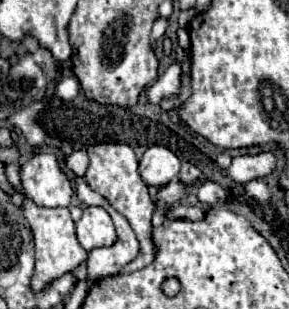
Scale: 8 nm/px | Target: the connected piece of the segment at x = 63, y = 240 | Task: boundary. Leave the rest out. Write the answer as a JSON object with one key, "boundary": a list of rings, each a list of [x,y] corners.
{"boundary":[[[25,199],[21,211],[29,221],[35,239],[35,271],[31,277],[31,289],[39,293],[45,287],[49,287],[57,277],[75,271],[87,259],[87,251],[79,245],[75,237],[75,223],[71,219],[69,209],[37,207],[35,203],[29,203],[29,199]]]}

